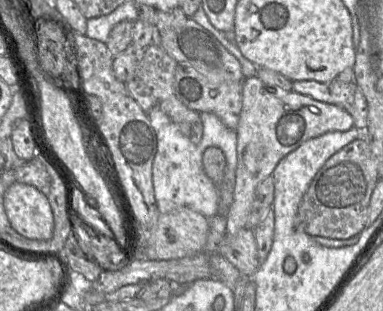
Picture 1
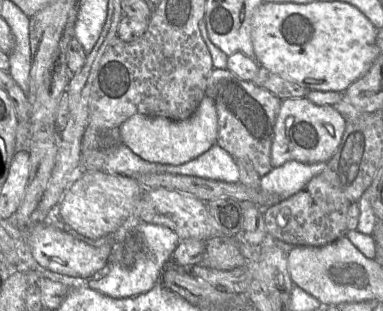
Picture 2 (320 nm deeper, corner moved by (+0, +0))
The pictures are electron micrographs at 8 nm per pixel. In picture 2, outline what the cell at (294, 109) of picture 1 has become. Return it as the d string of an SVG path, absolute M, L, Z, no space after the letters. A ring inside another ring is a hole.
M306 97L282 100L274 125L272 167L280 167L290 160L307 164L328 162L341 142L346 123L332 105L319 106Z

